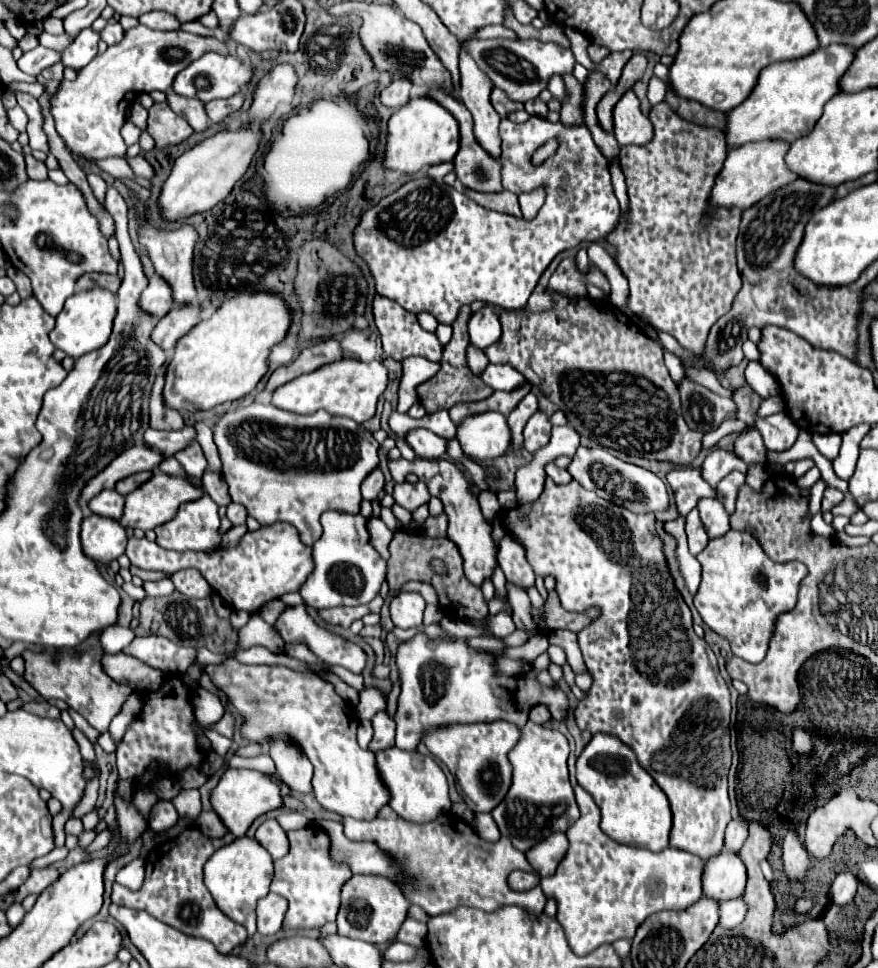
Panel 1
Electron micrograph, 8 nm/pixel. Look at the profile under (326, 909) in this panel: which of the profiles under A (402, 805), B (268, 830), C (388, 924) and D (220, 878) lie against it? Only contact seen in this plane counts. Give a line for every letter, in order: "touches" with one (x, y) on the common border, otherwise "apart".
A: apart
B: touches (288, 849)
C: touches (339, 897)
D: touches (272, 875)

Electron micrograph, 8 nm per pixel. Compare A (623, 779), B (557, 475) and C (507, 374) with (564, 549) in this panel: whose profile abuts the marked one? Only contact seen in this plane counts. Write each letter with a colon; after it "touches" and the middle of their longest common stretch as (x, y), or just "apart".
A: touches (646, 772)
B: touches (557, 482)
C: apart

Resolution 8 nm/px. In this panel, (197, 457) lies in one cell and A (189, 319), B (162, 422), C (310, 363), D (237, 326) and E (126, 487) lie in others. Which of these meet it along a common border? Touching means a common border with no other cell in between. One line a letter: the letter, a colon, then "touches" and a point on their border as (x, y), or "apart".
A: apart
B: apart
C: apart
D: apart
E: apart

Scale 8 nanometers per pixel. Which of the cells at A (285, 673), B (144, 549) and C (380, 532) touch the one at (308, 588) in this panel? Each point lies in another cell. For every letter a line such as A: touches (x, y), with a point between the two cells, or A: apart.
A: apart
B: touches (310, 571)
C: touches (372, 543)

